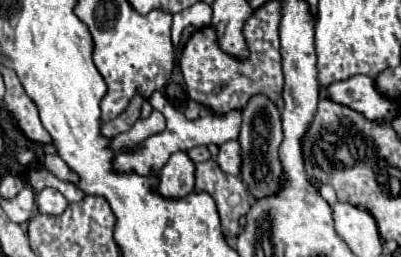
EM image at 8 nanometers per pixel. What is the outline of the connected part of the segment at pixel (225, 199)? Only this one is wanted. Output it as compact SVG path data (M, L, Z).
M214 159L196 165L194 193L210 193L218 205L224 237L236 237L240 231L240 217L250 211L250 193L236 175L222 173Z

